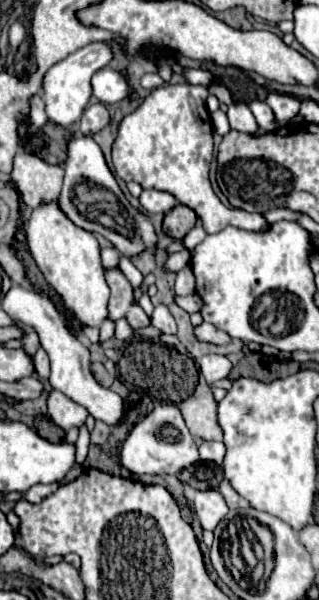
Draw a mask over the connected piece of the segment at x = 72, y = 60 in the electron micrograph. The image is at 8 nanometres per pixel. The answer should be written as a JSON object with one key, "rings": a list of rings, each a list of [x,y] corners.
{"rings":[[[91,42],[83,48],[79,48],[77,52],[69,54],[65,60],[57,62],[53,68],[49,68],[49,72],[43,78],[43,100],[45,100],[45,112],[49,116],[49,120],[55,120],[55,124],[67,128],[71,124],[75,124],[81,114],[85,112],[89,98],[93,96],[91,92],[91,76],[95,72],[99,72],[99,68],[109,66],[109,62],[113,60],[113,48],[107,42]]]}

